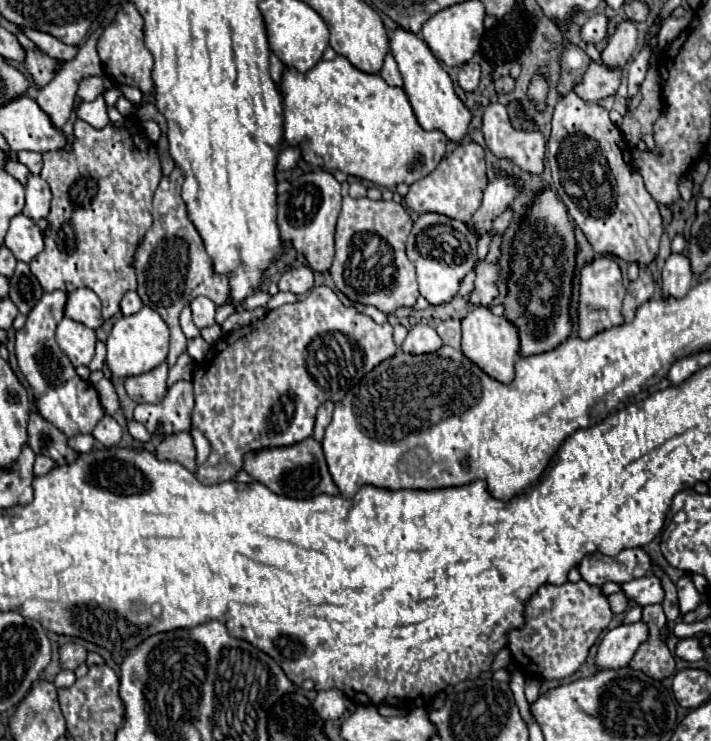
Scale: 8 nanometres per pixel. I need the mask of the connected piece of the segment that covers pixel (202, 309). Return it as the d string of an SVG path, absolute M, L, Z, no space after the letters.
M197 297L191 301L191 311L193 311L193 321L199 329L205 329L205 327L211 327L215 325L215 309L217 305L207 299L207 297Z

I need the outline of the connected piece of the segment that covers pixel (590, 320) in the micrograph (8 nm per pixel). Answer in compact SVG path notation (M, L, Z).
M603 255L597 257L589 263L585 263L581 267L579 273L579 307L577 307L577 335L581 339L591 339L595 333L623 325L623 317L621 317L621 301L625 295L625 287L623 287L623 275L619 265Z

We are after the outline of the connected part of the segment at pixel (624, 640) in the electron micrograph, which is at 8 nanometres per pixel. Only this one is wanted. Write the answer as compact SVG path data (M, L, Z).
M643 621L621 623L605 633L597 651L599 669L605 667L625 667L633 659L641 643L649 639L649 627Z

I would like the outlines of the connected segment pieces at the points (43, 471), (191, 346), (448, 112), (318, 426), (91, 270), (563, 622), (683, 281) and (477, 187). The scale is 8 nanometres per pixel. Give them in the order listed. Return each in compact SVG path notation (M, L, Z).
M37 455L37 459L35 459L35 475L37 475L37 477L47 475L53 467L55 467L53 459L49 459L49 457L45 457L45 455Z
M195 337L187 343L187 353L195 359L201 361L205 357L205 351L209 351L209 345L203 341L203 337Z
M397 29L391 33L389 45L391 45L391 55L395 57L399 71L403 75L403 83L405 83L403 89L409 97L409 103L415 111L419 125L425 131L441 131L451 143L461 143L463 137L467 135L467 127L471 123L471 111L457 97L451 77L445 73L445 69L435 59L435 55L429 51L425 41L419 39L415 33Z
M325 401L319 411L317 411L317 421L315 421L315 431L313 431L313 437L317 441L323 439L323 433L325 433L325 427L329 425L331 421L331 413L333 413L333 403L331 401Z
M129 115L125 129L113 125L97 131L89 123L77 119L73 129L75 141L71 149L45 153L41 177L53 191L49 227L45 231L45 251L31 261L31 271L39 279L43 291L75 291L79 287L93 289L103 303L103 319L119 311L121 295L127 289L137 289L135 271L131 267L137 243L151 227L151 199L161 179L161 165L155 143L151 143L139 127L139 119Z
M583 579L577 583L563 583L563 585L543 585L533 599L525 607L525 627L523 631L511 631L509 633L509 649L513 655L513 661L519 665L521 671L541 675L545 679L563 679L573 675L587 659L589 649L595 645L603 629L611 623L611 609L607 603L607 597L601 595L599 587L589 587Z
M673 253L663 267L663 285L661 285L661 295L673 297L673 299L681 299L687 295L687 291L693 285L693 277L691 277L691 267L689 267L689 259L685 255L677 255Z
M461 143L457 149L443 159L433 173L427 177L415 181L409 187L409 193L405 195L405 203L415 213L443 213L451 219L459 219L463 223L469 223L473 213L481 207L483 191L487 187L487 173L485 173L485 153L477 143Z

